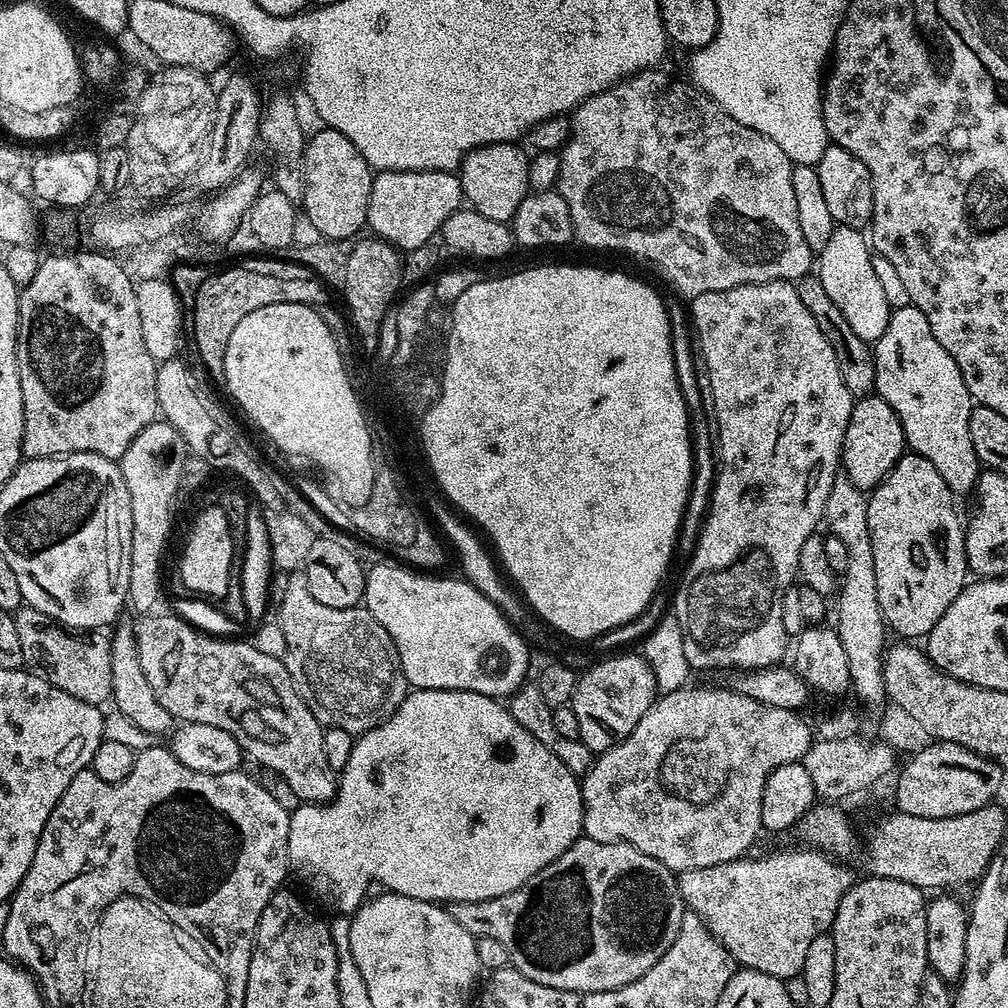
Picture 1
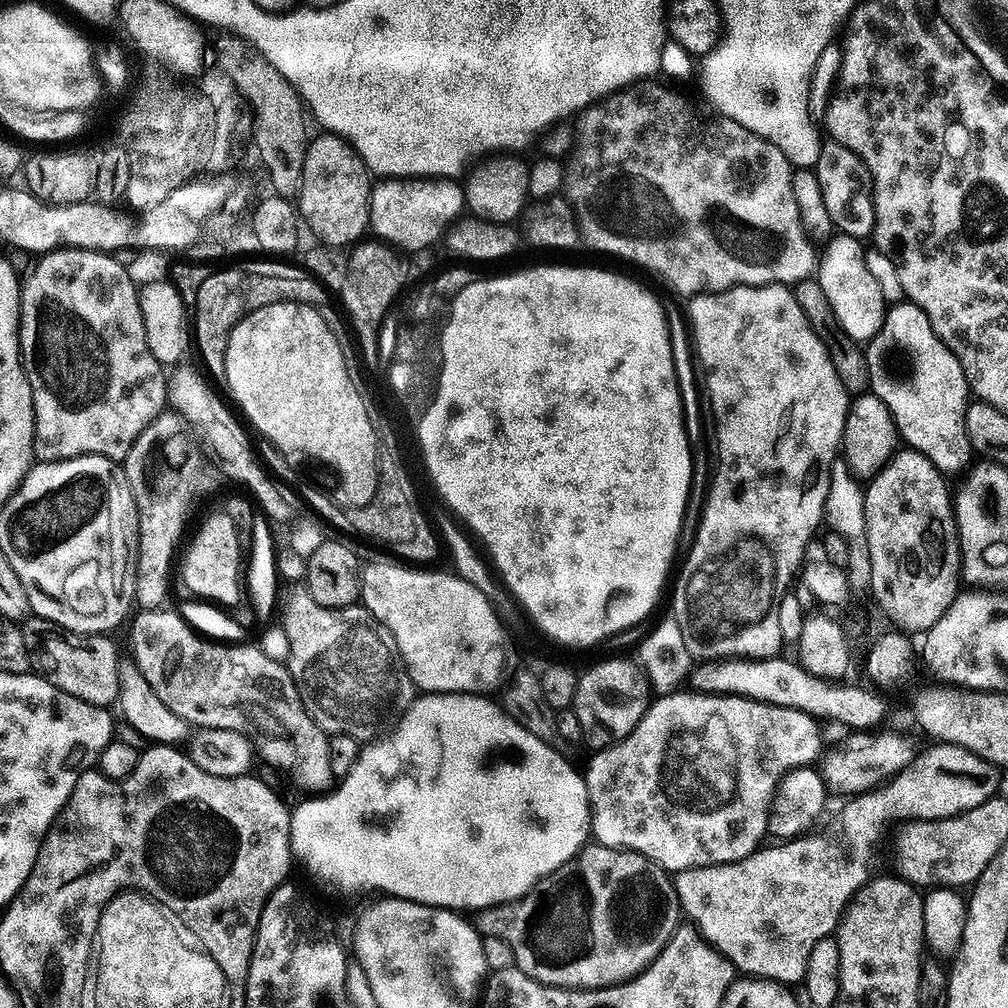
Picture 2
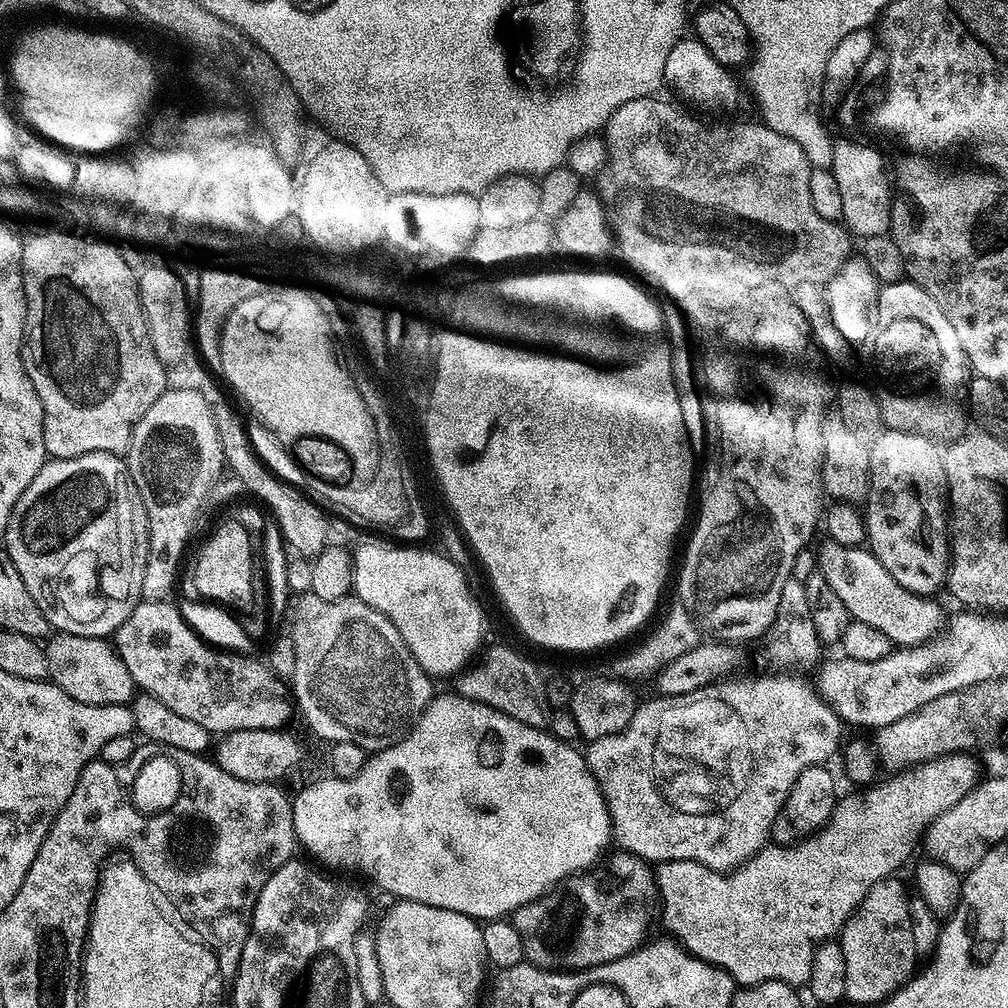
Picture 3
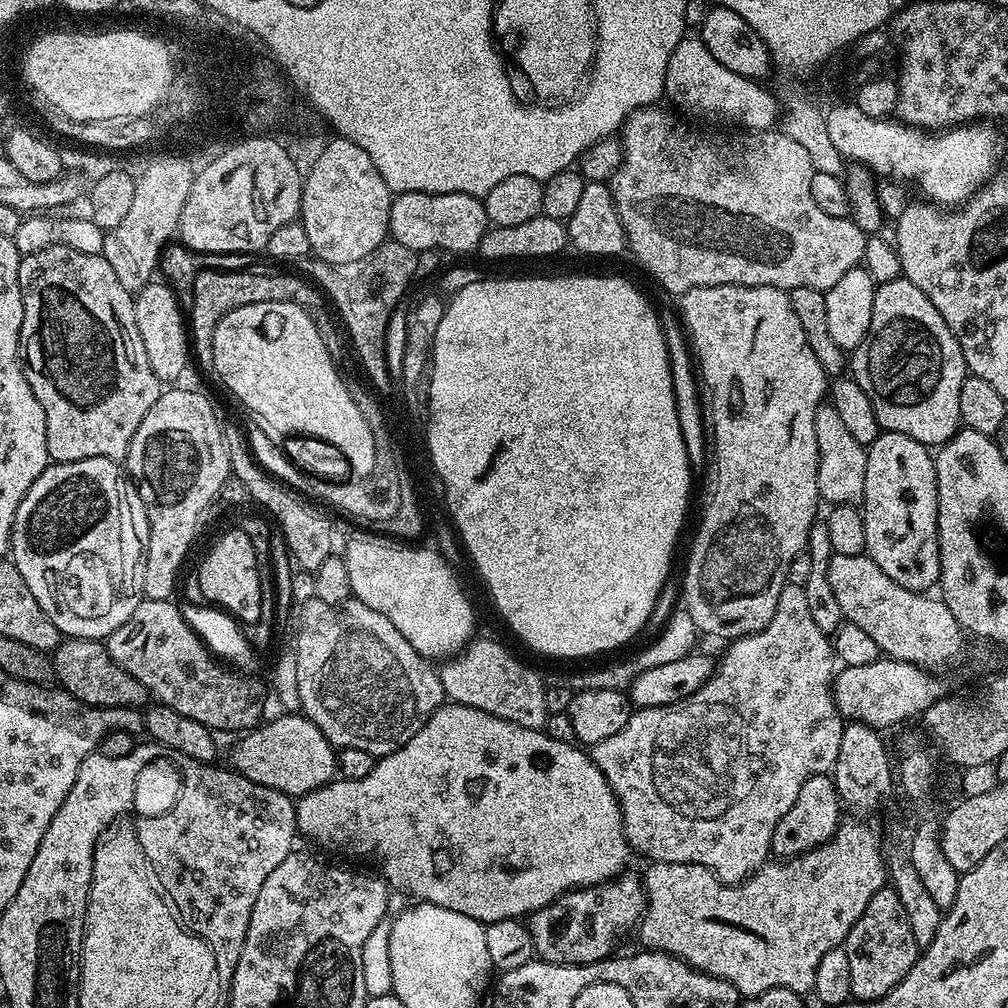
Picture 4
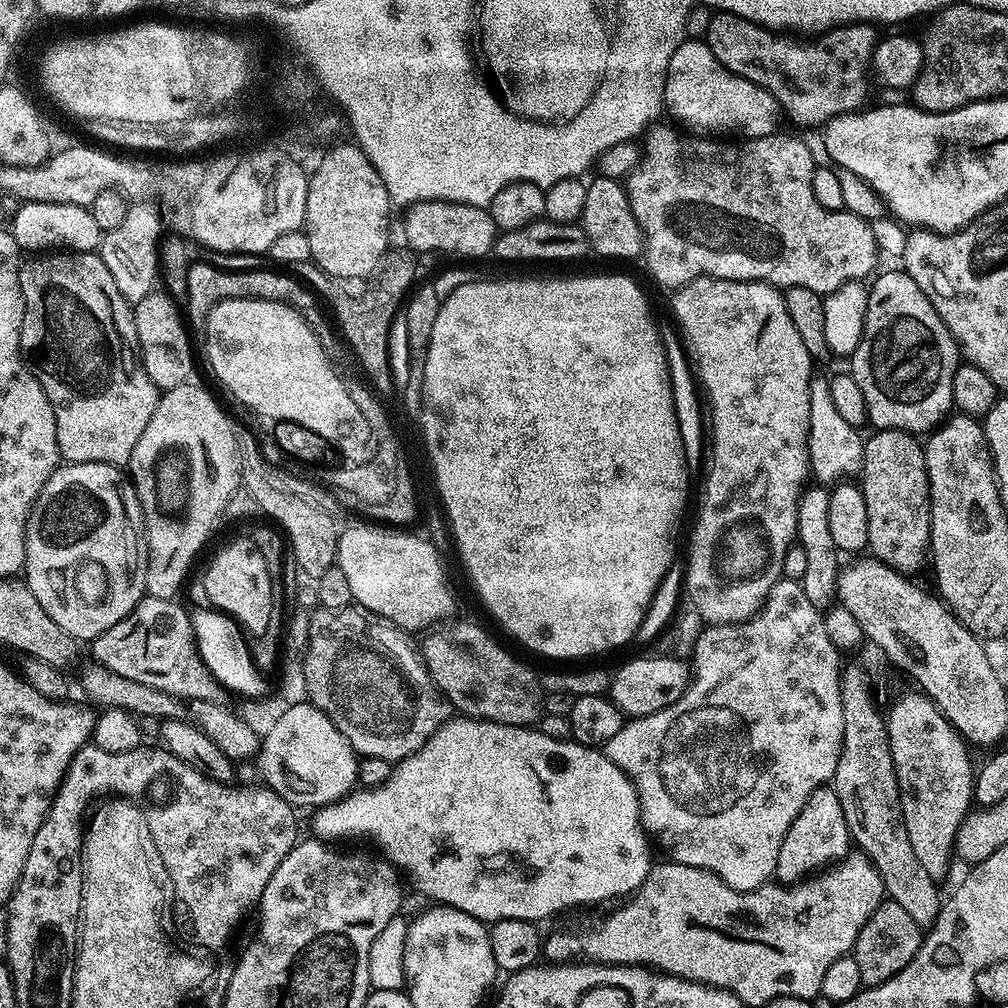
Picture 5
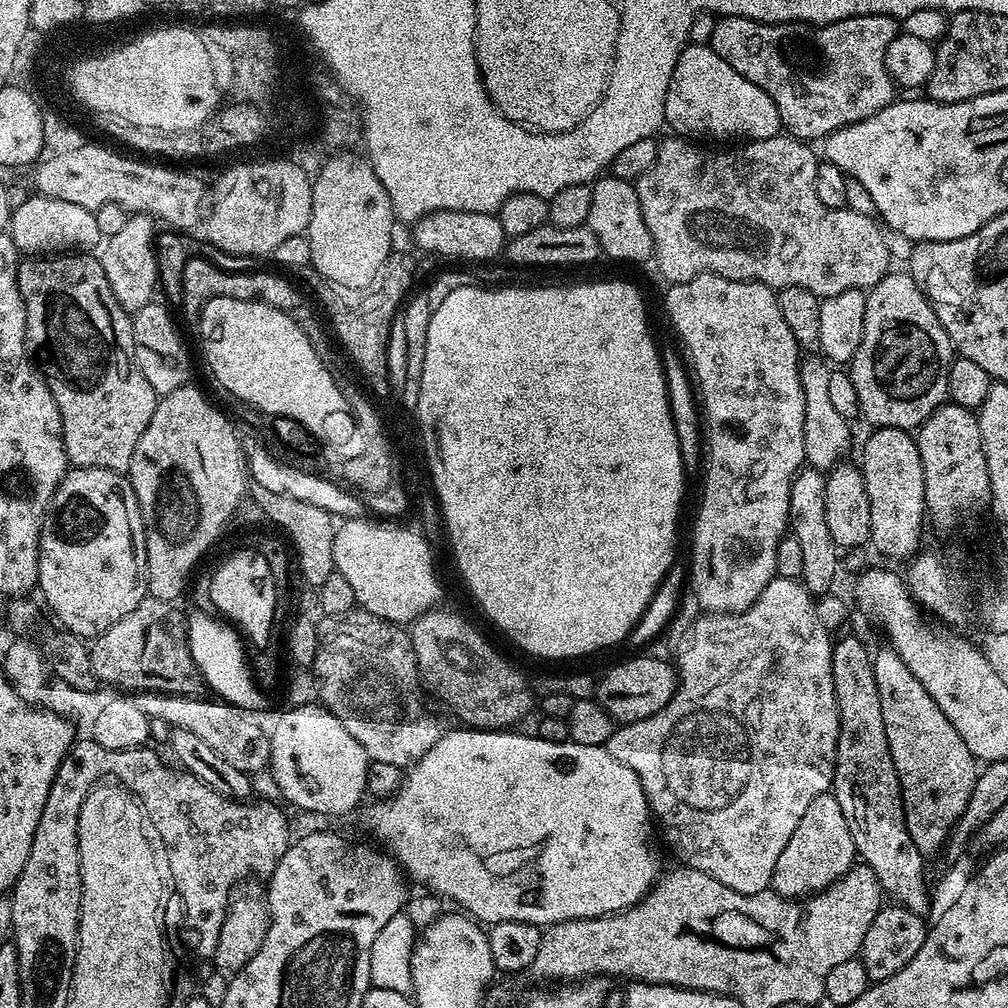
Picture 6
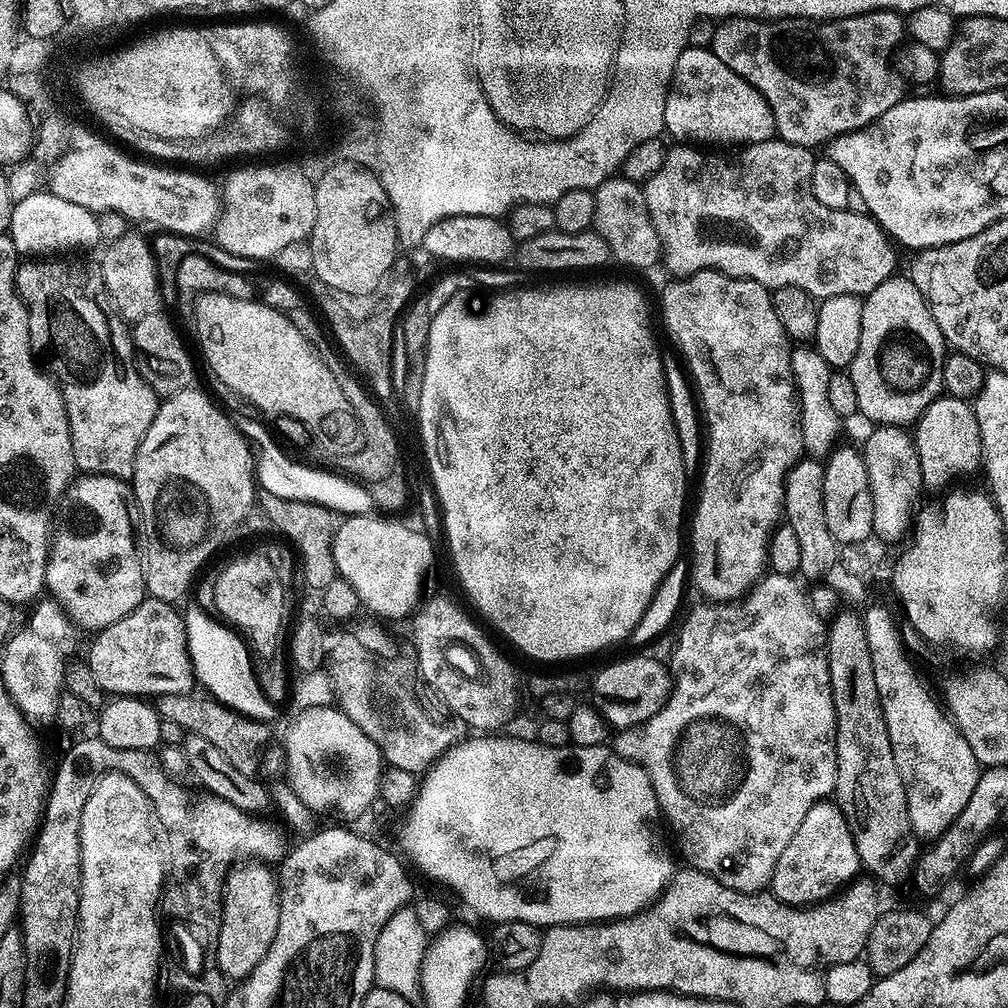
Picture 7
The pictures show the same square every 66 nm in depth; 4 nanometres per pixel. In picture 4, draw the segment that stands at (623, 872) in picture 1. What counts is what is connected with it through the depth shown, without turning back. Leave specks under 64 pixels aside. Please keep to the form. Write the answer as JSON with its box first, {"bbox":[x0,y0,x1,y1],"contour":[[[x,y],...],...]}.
{"bbox":[526,874,648,964],"contour":[[[621,874],[603,884],[577,888],[563,892],[554,902],[542,906],[527,917],[526,925],[530,938],[534,942],[534,950],[539,959],[548,964],[593,964],[599,960],[609,959],[613,955],[616,943],[639,925],[644,917],[644,909],[648,907],[648,896],[644,892],[644,882],[639,875]]]}

